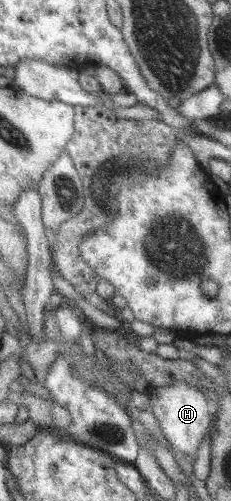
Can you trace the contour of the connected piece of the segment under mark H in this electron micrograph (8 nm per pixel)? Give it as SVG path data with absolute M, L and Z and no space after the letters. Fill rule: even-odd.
M175 382L149 391L149 410L155 414L164 438L176 452L186 458L196 458L212 423L212 406L204 393L193 384Z

